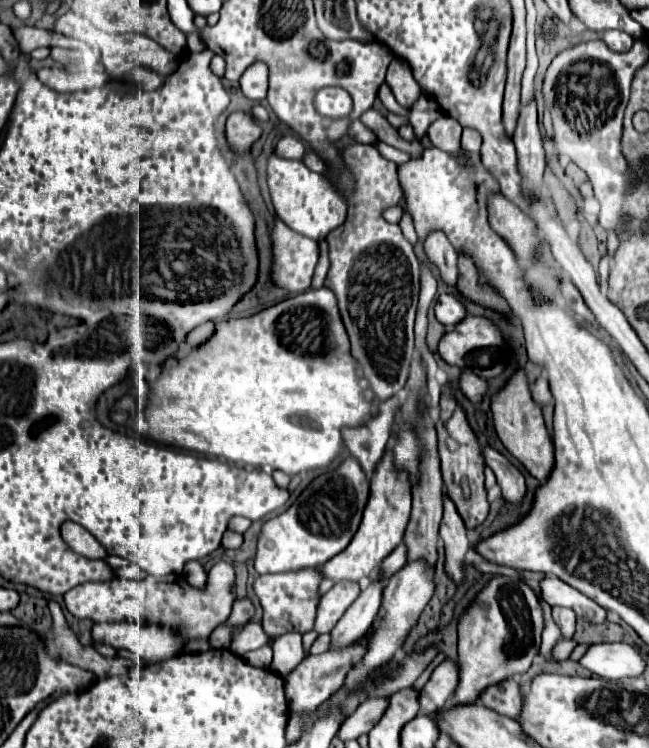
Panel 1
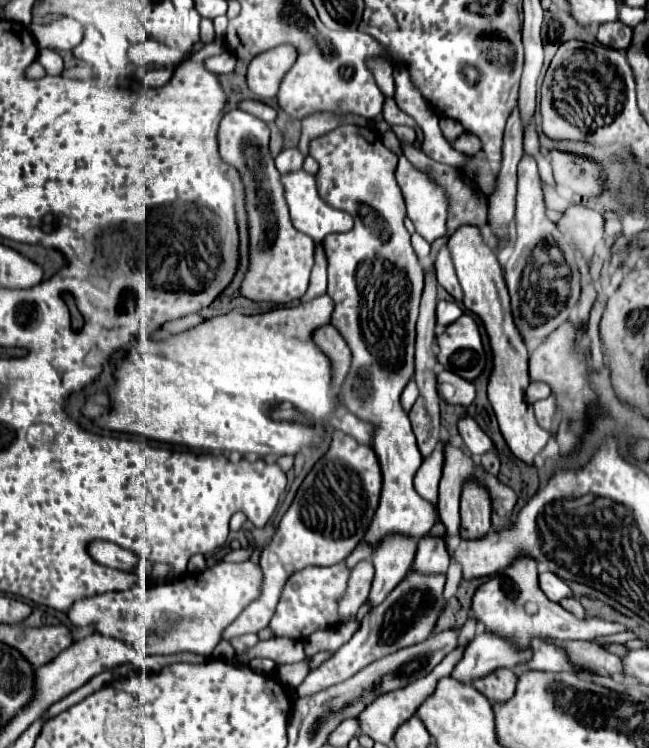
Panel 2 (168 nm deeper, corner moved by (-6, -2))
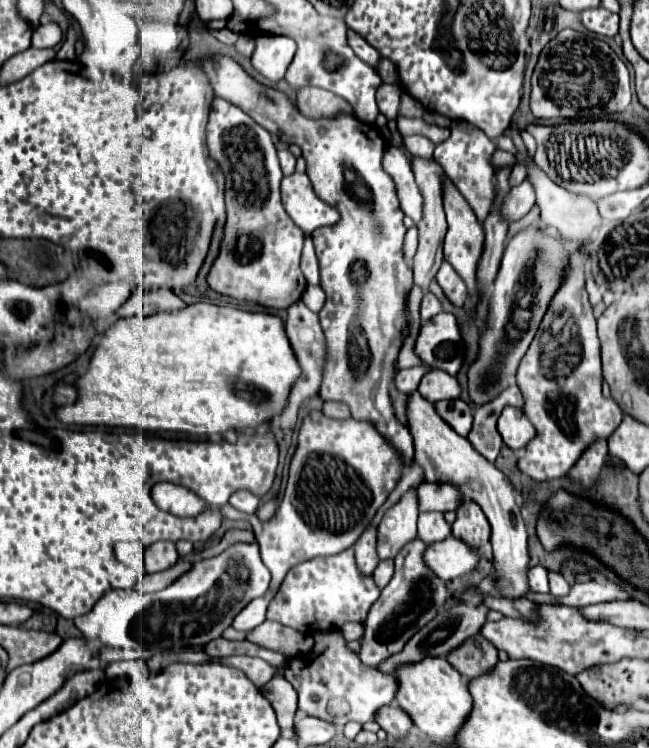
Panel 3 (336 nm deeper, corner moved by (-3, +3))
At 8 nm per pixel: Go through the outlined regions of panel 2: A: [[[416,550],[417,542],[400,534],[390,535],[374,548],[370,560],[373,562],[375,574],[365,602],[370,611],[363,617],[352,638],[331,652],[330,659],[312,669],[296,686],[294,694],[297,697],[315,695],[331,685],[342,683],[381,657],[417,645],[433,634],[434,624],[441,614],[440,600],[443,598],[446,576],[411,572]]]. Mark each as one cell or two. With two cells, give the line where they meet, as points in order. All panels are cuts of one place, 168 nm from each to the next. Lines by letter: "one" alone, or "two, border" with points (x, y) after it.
A: two, border (410, 571), (390, 592), (370, 611)

